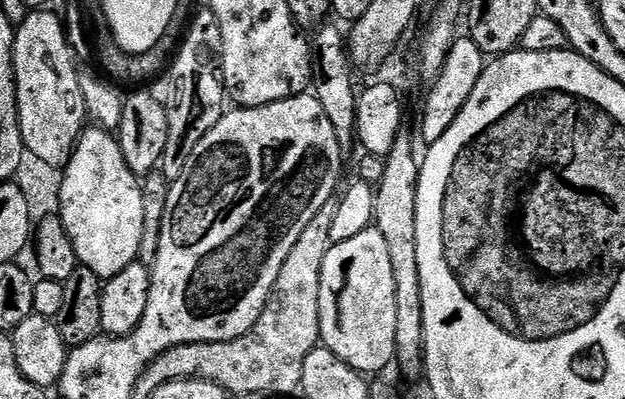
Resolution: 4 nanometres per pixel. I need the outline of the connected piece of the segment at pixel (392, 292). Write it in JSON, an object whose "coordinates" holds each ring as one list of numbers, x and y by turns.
{"coordinates":[[371,226,354,238,339,244,331,243,328,254,324,258,324,266,320,270,320,340,336,358,340,358,348,366,352,366,357,372,363,374,382,374,389,364,396,360,398,347,396,346,396,274,392,274,392,258,388,255,388,242,384,242,384,234,380,234,377,226]]}

